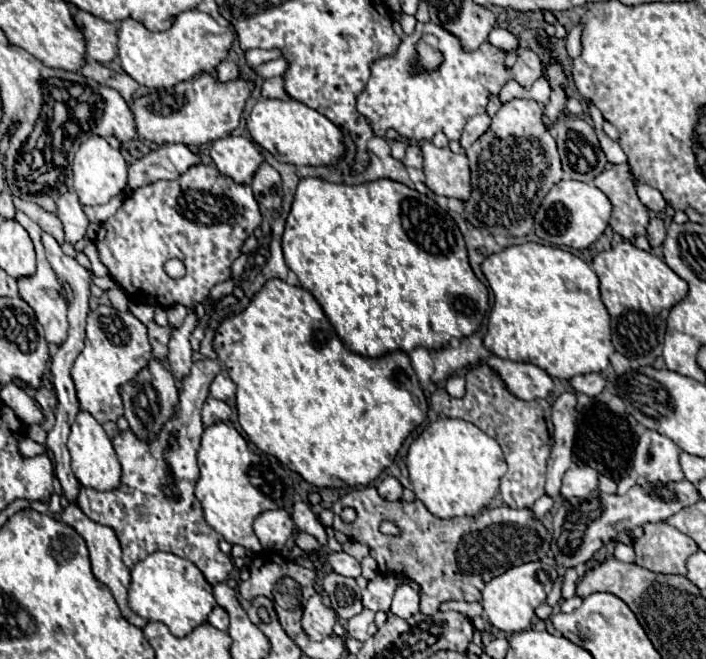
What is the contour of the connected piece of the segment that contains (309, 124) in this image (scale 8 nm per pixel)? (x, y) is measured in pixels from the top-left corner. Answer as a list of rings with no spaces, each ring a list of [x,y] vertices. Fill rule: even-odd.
[[[261,99],[249,113],[247,129],[277,161],[291,165],[337,165],[345,155],[343,131],[325,115],[295,99]]]

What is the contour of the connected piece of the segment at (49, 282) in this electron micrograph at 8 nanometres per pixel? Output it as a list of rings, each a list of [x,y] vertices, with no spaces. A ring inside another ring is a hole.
[[[17,211],[17,217],[15,217],[15,219],[27,229],[31,241],[35,243],[35,251],[37,251],[37,269],[35,269],[35,273],[29,275],[29,277],[19,277],[19,279],[17,279],[17,283],[19,283],[19,295],[35,309],[35,315],[37,315],[39,323],[41,323],[43,329],[45,329],[45,339],[47,339],[49,343],[61,345],[61,343],[65,341],[67,329],[69,329],[69,323],[67,323],[67,303],[65,303],[65,299],[63,299],[63,285],[61,285],[59,277],[55,275],[55,271],[51,269],[51,265],[49,265],[49,261],[47,261],[47,257],[45,257],[45,249],[43,249],[43,245],[41,245],[41,233],[43,233],[41,227],[39,227],[35,221],[31,221],[31,219],[29,219],[25,213],[21,213],[21,211]]]

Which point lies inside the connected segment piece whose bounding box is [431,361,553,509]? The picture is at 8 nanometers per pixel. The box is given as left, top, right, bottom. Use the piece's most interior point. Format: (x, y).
(525, 438)

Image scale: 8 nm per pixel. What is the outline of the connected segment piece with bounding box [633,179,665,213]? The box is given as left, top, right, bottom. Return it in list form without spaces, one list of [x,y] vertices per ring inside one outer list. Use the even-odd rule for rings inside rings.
[[[633,179],[633,185],[637,189],[637,195],[639,195],[641,203],[647,209],[651,209],[653,213],[663,213],[665,211],[665,199],[663,199],[663,195],[657,189],[653,189],[651,185],[645,185],[645,183],[637,181],[637,179]]]

